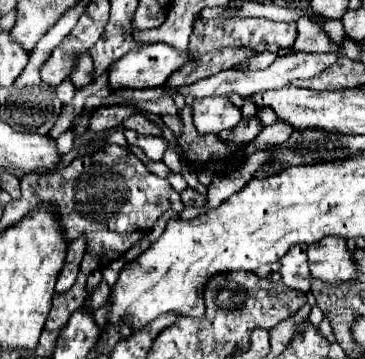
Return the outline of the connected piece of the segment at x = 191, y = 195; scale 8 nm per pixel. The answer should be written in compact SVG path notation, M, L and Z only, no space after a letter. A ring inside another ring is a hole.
M187 188L181 192L181 200L185 206L193 206L193 208L199 208L205 204L205 196L201 196L197 190L193 188Z

